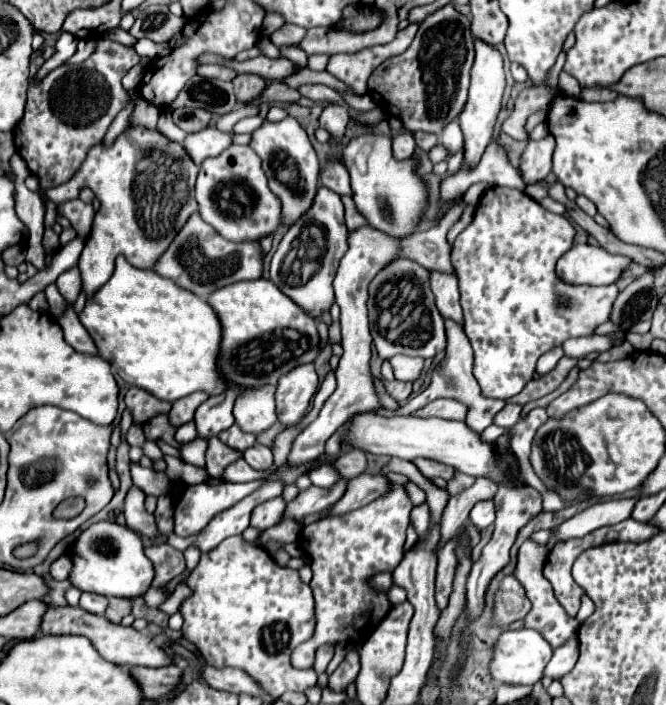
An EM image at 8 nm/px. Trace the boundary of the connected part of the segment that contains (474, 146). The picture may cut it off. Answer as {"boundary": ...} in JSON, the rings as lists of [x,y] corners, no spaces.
{"boundary":[[[475,40],[475,64],[471,70],[471,86],[469,86],[469,98],[467,104],[461,112],[461,130],[463,130],[463,140],[465,140],[465,168],[477,166],[481,160],[491,136],[493,136],[493,126],[497,120],[497,114],[501,110],[501,96],[505,90],[505,74],[503,74],[503,56],[489,44]]]}

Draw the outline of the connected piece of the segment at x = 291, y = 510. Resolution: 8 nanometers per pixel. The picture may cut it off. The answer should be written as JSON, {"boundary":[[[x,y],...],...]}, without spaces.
{"boundary":[[[339,480],[333,484],[333,488],[317,488],[311,486],[309,490],[303,490],[293,502],[287,504],[285,510],[285,518],[291,518],[295,522],[299,522],[303,516],[319,512],[331,504],[335,504],[347,488],[347,480]]]}

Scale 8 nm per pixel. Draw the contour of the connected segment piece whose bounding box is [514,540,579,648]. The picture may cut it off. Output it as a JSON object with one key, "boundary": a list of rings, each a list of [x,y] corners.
{"boundary":[[[527,540],[527,542],[519,548],[514,574],[516,578],[521,578],[521,584],[525,586],[527,598],[531,600],[531,610],[529,610],[529,614],[523,618],[525,628],[537,630],[537,632],[551,644],[551,648],[557,648],[557,646],[561,646],[563,642],[567,642],[569,638],[575,638],[575,636],[577,636],[579,620],[573,618],[573,616],[569,616],[569,614],[565,614],[565,612],[561,610],[561,604],[557,602],[557,598],[553,596],[551,584],[549,584],[549,582],[545,580],[545,576],[543,576],[543,566],[546,557],[545,544],[535,544],[533,540]]]}

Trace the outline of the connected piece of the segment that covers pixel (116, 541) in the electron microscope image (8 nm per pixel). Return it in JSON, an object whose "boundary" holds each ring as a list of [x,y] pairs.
{"boundary":[[[101,520],[85,528],[69,554],[73,568],[69,572],[69,582],[83,590],[101,596],[119,596],[119,598],[135,598],[149,590],[153,582],[153,564],[143,554],[141,536],[127,526],[121,526],[111,520]]]}

